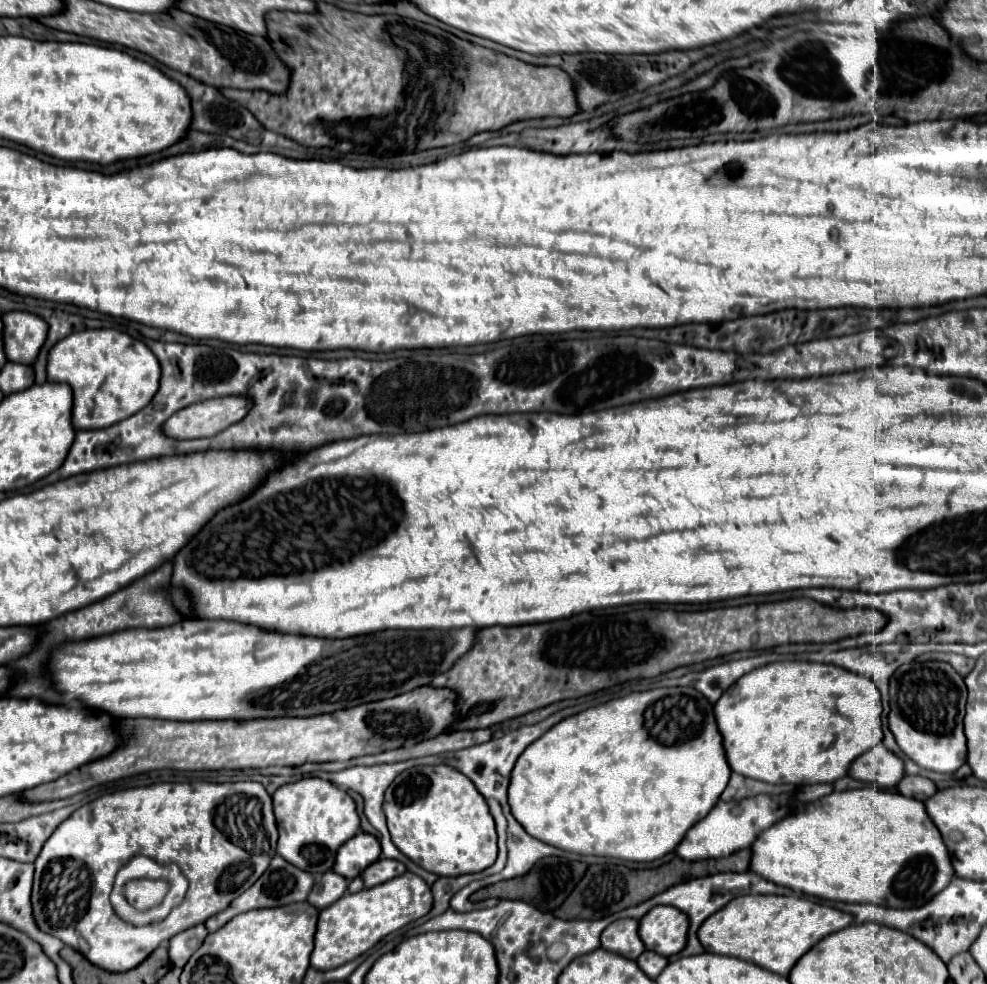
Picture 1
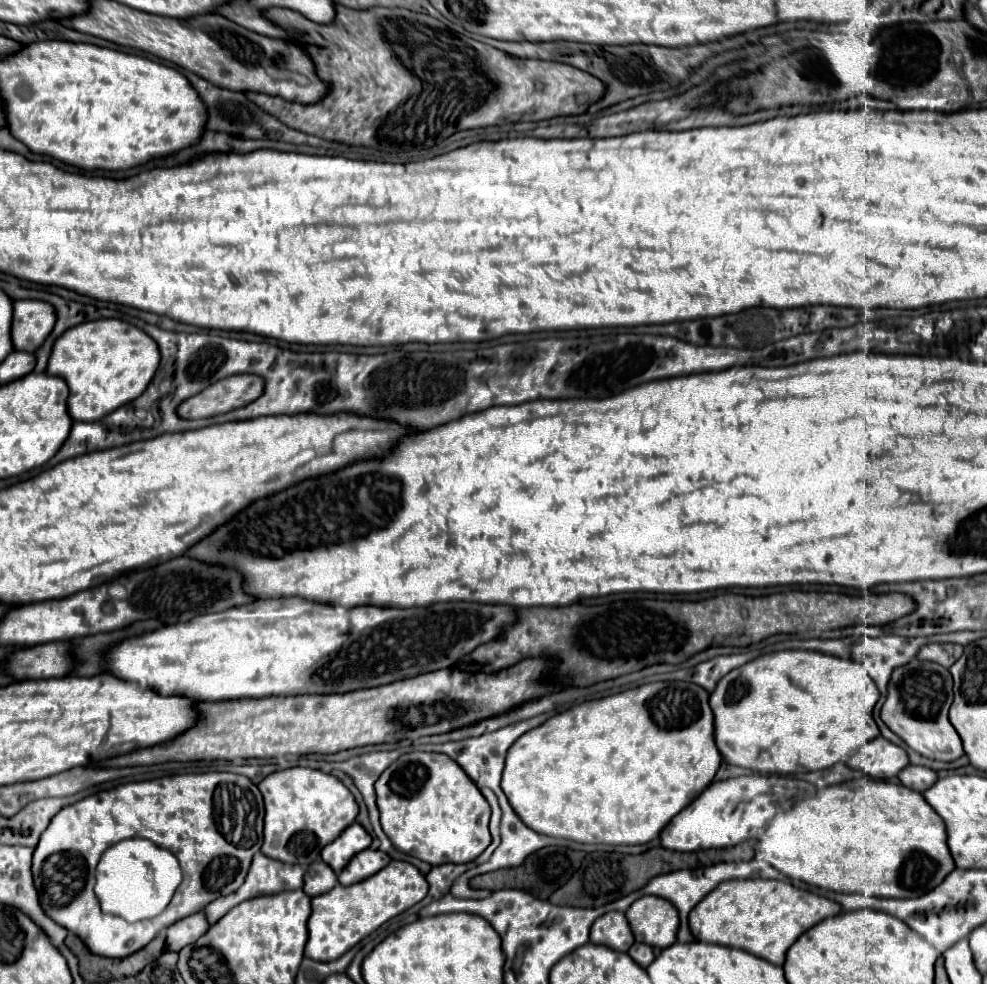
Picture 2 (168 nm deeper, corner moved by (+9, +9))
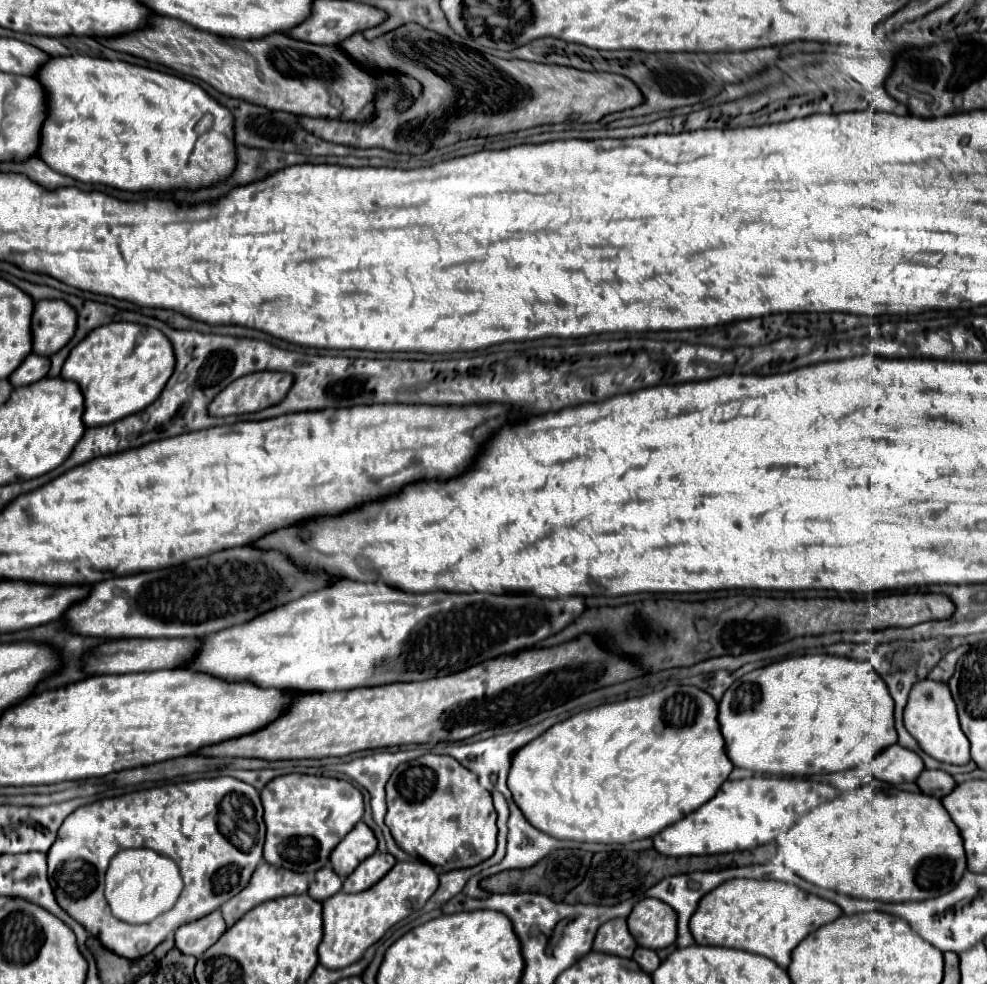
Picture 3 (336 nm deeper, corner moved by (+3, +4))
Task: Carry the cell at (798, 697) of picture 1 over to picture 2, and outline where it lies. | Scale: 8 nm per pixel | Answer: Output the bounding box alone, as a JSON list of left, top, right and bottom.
[709,650,879,774]

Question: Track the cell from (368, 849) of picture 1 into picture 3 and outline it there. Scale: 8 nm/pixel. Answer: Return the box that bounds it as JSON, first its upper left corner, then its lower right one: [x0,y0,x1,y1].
[331,821,377,877]

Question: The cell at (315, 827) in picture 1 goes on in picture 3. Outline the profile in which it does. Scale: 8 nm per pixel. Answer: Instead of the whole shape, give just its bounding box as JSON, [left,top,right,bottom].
[261,775,363,873]

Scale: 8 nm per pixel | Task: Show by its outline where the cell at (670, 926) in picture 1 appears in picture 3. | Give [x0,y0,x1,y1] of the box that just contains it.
[627,899,677,949]

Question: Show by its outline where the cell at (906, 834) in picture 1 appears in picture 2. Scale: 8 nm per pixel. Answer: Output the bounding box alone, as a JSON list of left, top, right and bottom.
[755,776,955,898]

